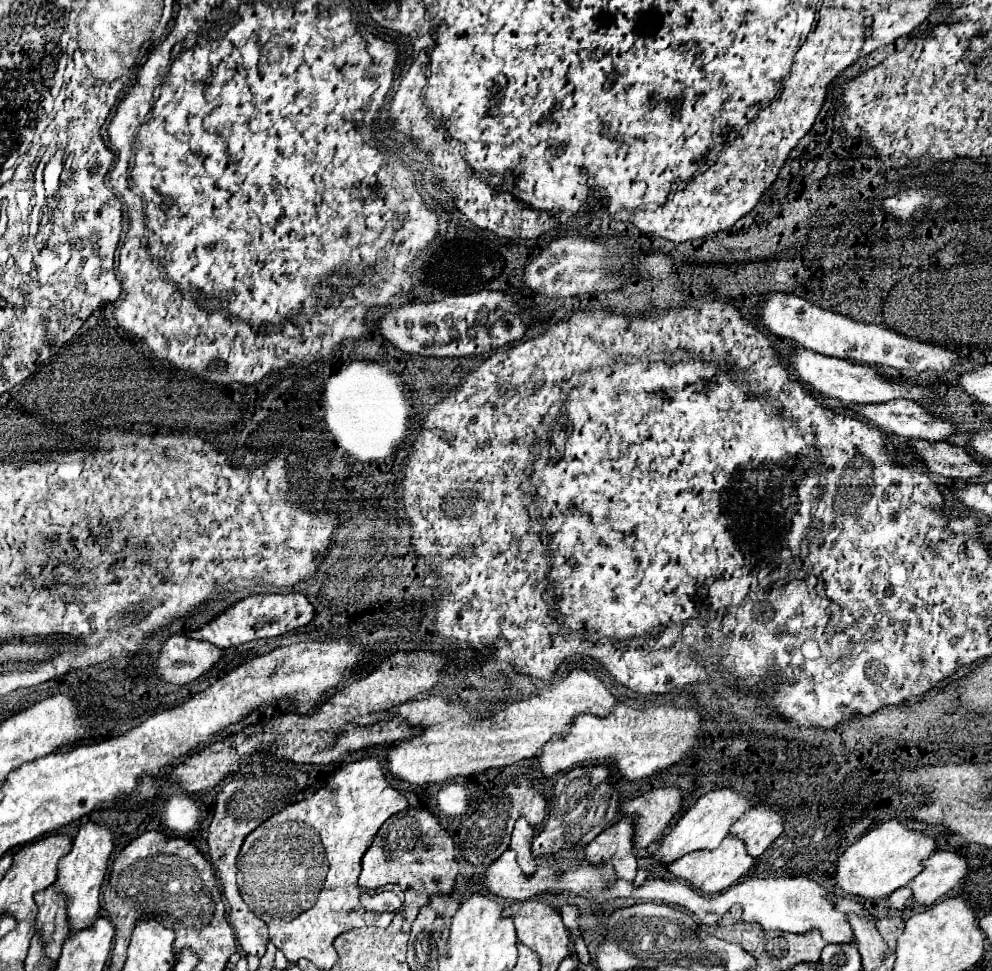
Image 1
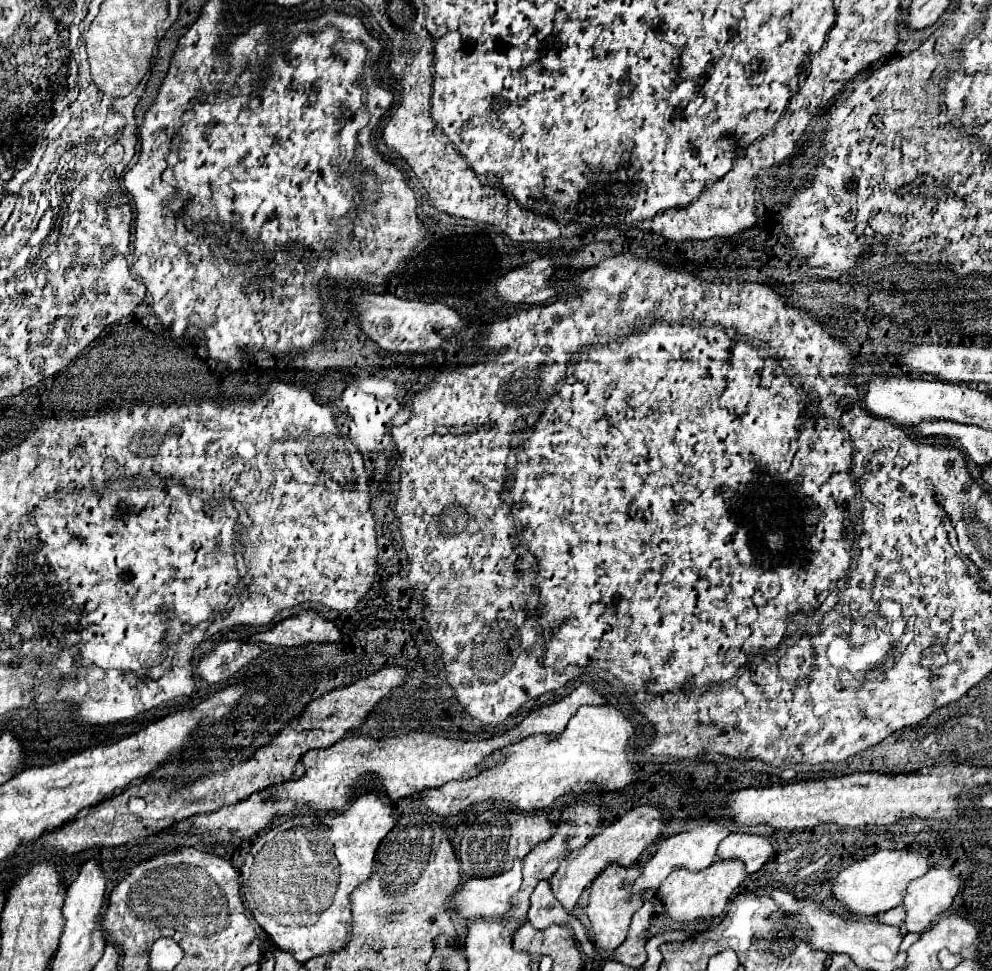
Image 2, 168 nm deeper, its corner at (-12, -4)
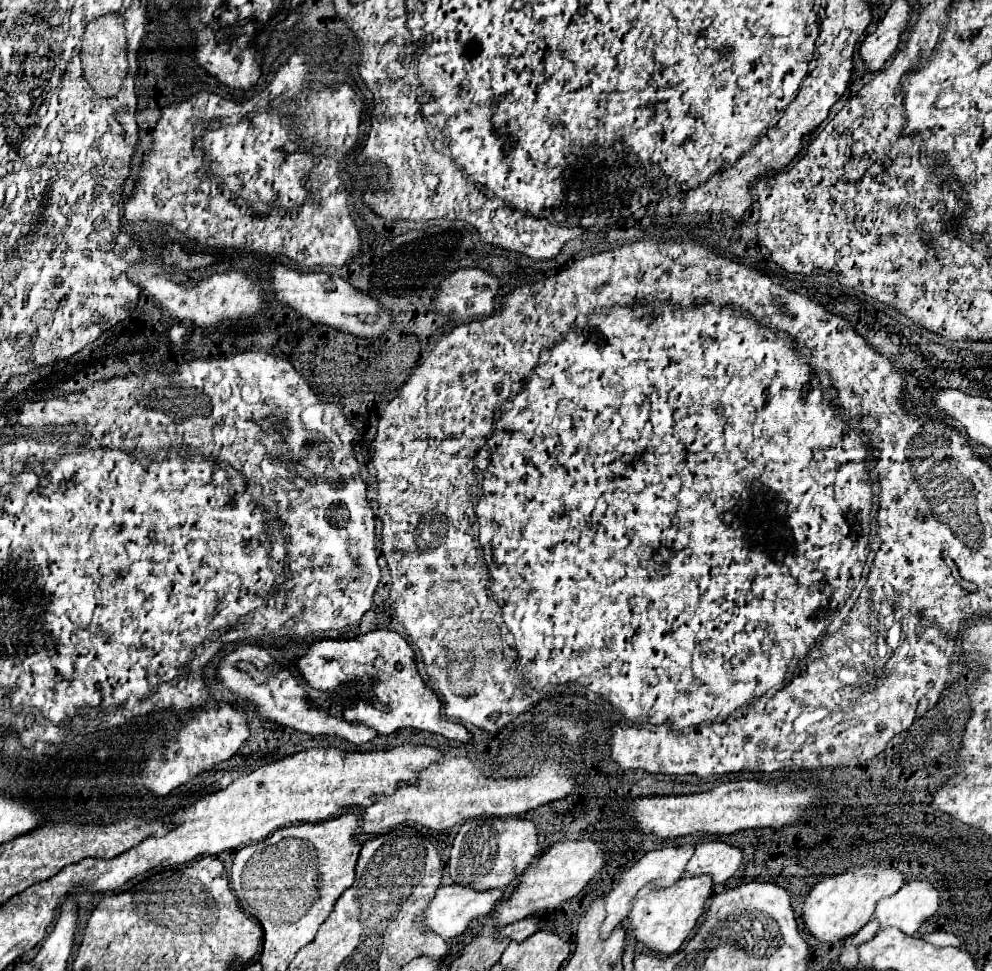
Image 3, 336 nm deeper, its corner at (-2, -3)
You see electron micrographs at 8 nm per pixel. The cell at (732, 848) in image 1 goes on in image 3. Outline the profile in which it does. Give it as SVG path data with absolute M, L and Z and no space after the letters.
M710 875L682 877L678 883L670 887L642 887L638 891L634 907L628 915L628 937L638 939L652 951L660 953L676 953L682 943L694 933L704 913L704 903L714 889L714 881Z

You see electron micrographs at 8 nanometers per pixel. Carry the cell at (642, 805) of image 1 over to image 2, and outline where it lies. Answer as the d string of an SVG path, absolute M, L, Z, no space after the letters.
M640 806L640 808L630 810L618 822L606 826L598 836L590 838L584 848L566 854L566 858L562 860L562 864L558 866L554 876L548 880L554 898L570 912L576 906L576 902L578 902L580 894L584 892L584 888L588 888L600 876L600 872L606 866L610 866L610 864L632 866L632 862L636 862L636 858L646 850L646 846L656 842L656 838L660 836L664 826L666 826L666 822L660 818L658 808Z

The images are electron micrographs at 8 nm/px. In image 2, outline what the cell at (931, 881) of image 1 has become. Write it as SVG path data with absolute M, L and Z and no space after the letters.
M932 868L922 878L908 884L906 896L902 900L902 906L906 910L904 924L906 924L908 932L924 932L936 916L946 912L950 908L954 896L958 894L958 886L960 886L960 880L950 870L944 870L944 868Z

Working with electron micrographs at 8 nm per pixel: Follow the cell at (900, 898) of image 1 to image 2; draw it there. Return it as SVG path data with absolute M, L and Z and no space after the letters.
M896 906L896 908L888 910L888 912L878 914L876 918L878 918L878 922L884 922L884 924L894 924L894 926L896 926L896 924L902 924L902 922L904 922L904 908Z

